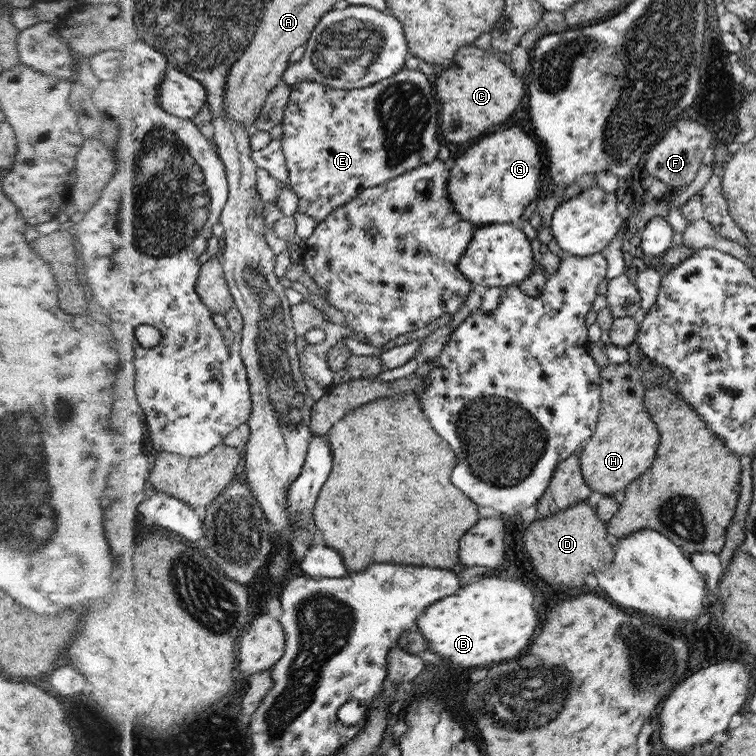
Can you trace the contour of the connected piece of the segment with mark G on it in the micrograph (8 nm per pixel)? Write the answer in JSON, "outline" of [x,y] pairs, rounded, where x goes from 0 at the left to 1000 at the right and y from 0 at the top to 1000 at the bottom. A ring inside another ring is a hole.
{"outline":[[[677,167],[638,183],[608,209],[597,213],[593,250],[595,263],[611,288],[632,300],[680,294],[692,286],[696,272],[709,262],[717,246],[717,235],[725,230],[712,188],[690,169]]]}

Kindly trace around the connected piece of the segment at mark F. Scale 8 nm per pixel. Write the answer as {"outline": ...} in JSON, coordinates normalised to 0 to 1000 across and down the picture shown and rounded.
{"outline":[[[915,159],[897,160],[892,169],[886,171],[881,180],[877,180],[876,185],[872,185],[870,190],[860,198],[858,206],[854,209],[854,225],[858,231],[862,230],[865,235],[882,243],[885,251],[907,246],[921,235],[929,206],[931,206],[934,196],[940,193],[940,188],[942,177],[931,167],[926,167]]]}

